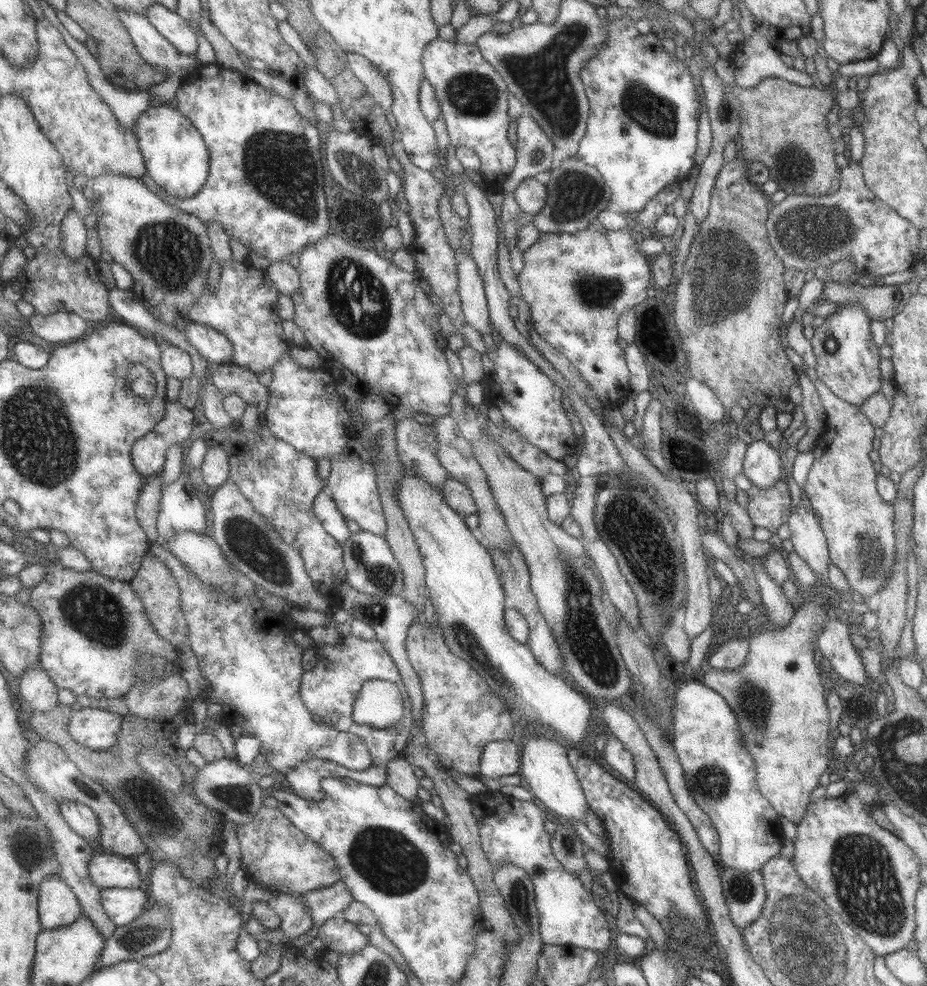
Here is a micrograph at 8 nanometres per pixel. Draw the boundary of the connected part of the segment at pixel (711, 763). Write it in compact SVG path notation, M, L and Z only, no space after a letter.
M700 678L689 682L680 681L672 703L673 719L669 739L683 768L684 780L693 801L709 816L714 830L717 831L718 864L721 868L727 867L745 872L761 870L765 862L779 854L783 836L778 815L756 788L754 764L744 748L733 710L715 690L705 686Z

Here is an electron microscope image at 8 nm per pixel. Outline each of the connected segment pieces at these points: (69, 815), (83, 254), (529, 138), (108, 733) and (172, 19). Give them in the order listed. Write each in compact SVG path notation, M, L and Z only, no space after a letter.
M64 800L60 808L66 822L99 849L102 826L97 814L89 806L72 800Z
M73 208L62 222L63 241L61 246L65 254L70 256L73 261L81 261L87 258L87 230L83 217Z
M524 112L517 120L517 156L515 170L509 175L509 180L504 184L505 192L514 193L519 184L525 179L535 177L541 172L551 171L555 144L547 136L544 128L529 114Z
M99 707L75 710L69 722L73 739L92 750L108 750L118 744L125 716Z
M157 2L149 9L147 14L153 26L161 31L183 54L195 55L199 42L197 34L193 32L193 27L189 21L181 17L177 11L172 11L169 7Z

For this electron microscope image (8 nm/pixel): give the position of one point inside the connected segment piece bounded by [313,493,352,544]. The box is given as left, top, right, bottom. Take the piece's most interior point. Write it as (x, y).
(326, 508)

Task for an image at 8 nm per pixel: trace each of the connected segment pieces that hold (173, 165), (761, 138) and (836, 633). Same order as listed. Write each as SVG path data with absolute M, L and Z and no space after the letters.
M174 103L151 105L131 129L139 139L149 175L169 195L185 200L195 197L204 189L212 160L209 147L201 131Z
M765 78L757 85L741 88L729 85L735 98L739 100L739 130L736 143L738 155L750 163L762 162L768 170L768 178L777 183L777 189L785 191L788 195L821 196L833 194L839 188L840 169L835 163L835 142L829 135L829 122L825 114L835 108L835 95L832 87L814 85L803 88L777 78Z
M837 618L825 621L816 648L828 660L828 664L845 681L854 686L865 686L867 675L857 649L851 645L849 627Z

